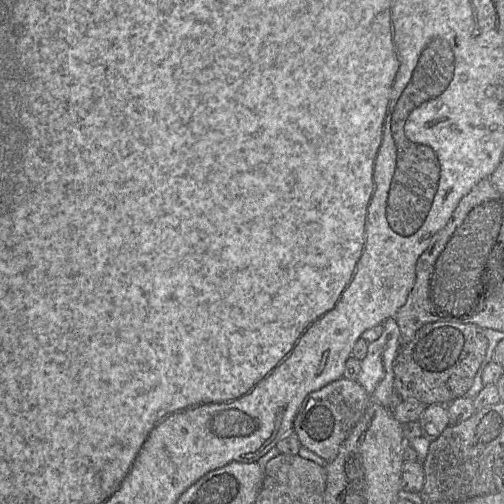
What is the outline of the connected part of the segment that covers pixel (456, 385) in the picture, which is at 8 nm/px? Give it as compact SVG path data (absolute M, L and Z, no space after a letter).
M438 321L425 324L416 332L414 338L407 345L402 345L400 350L398 351L398 354L393 364L393 372L394 372L393 383L395 392L400 396L402 400L418 400L427 406L432 404L448 405L459 397L467 396L467 392L474 383L475 375L485 357L486 350L488 347L488 340L483 333L484 329L489 328L481 328L472 323L461 323L451 321Z

